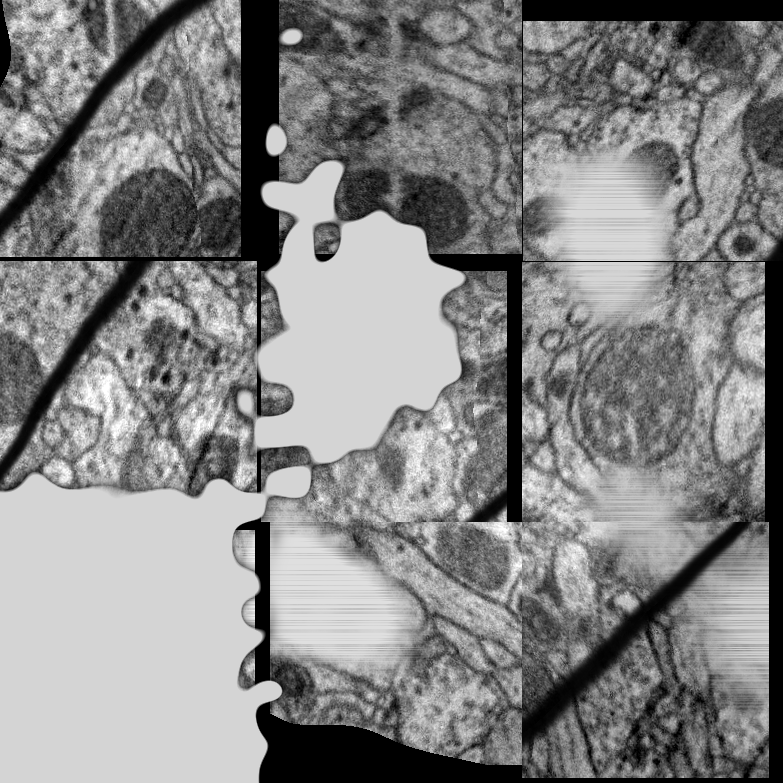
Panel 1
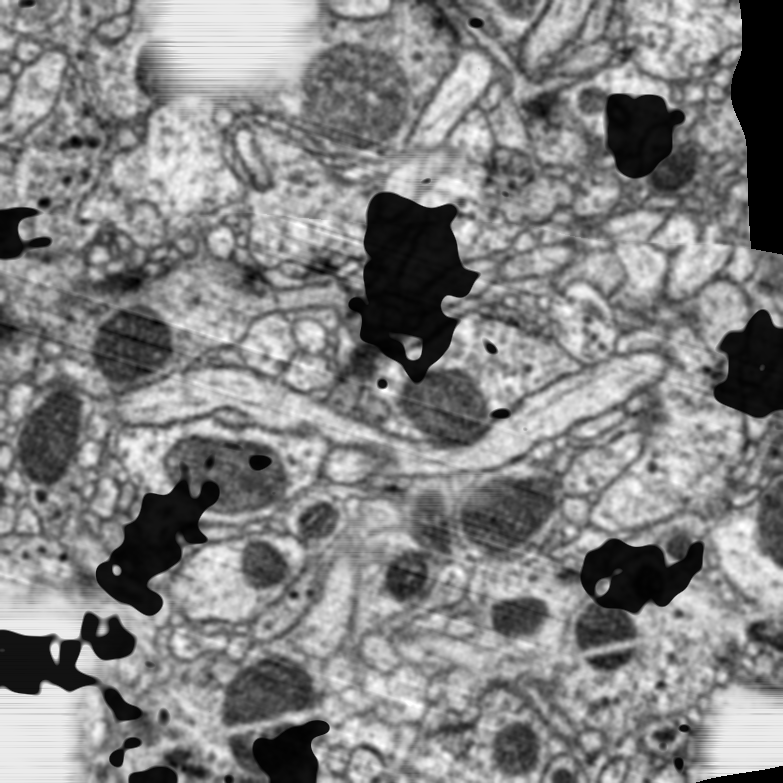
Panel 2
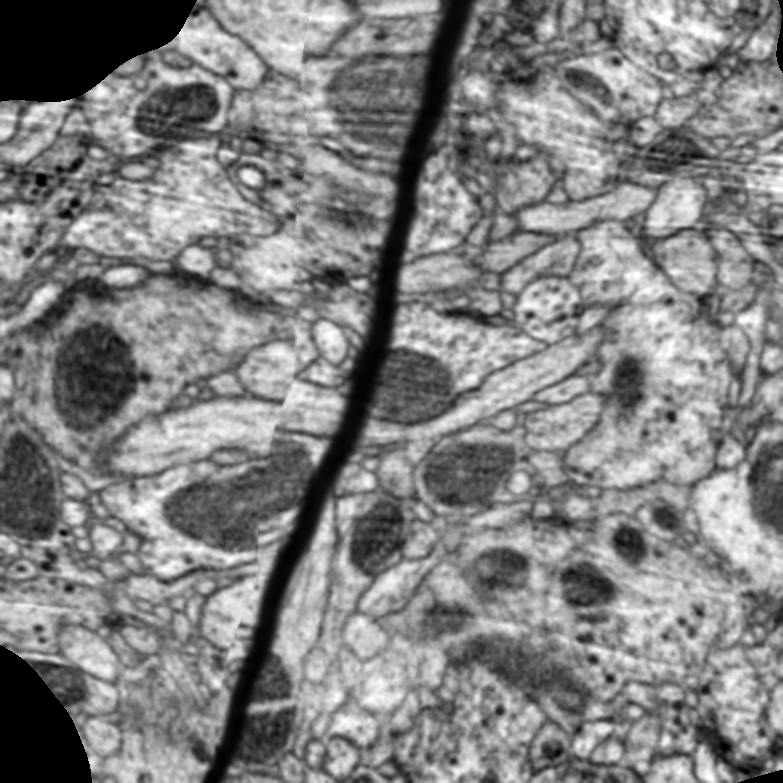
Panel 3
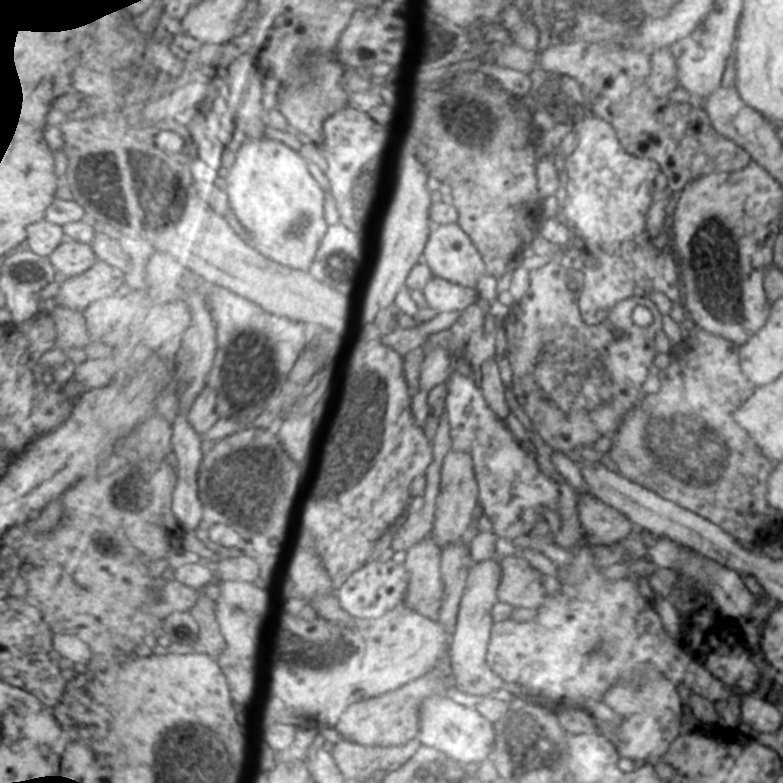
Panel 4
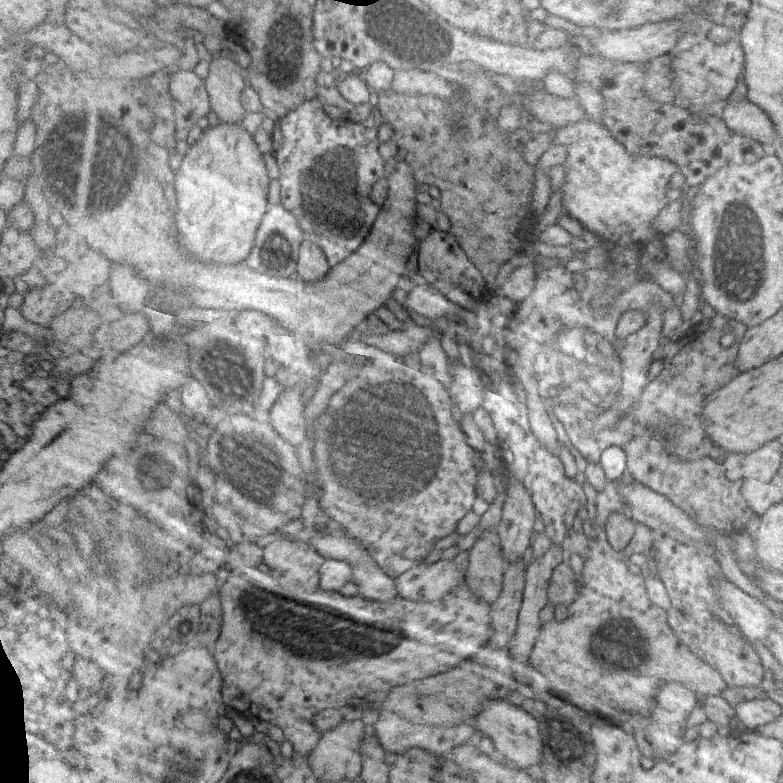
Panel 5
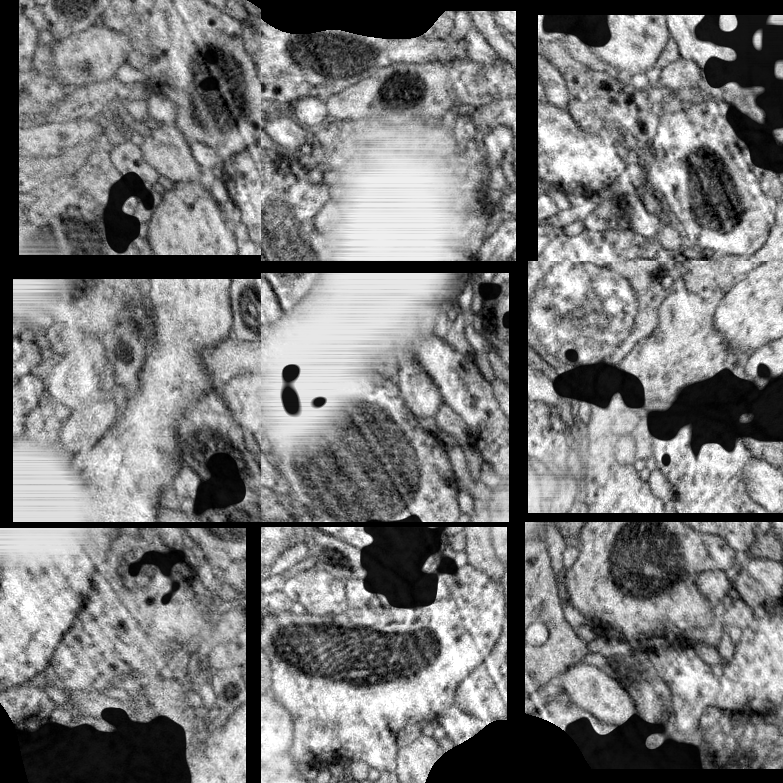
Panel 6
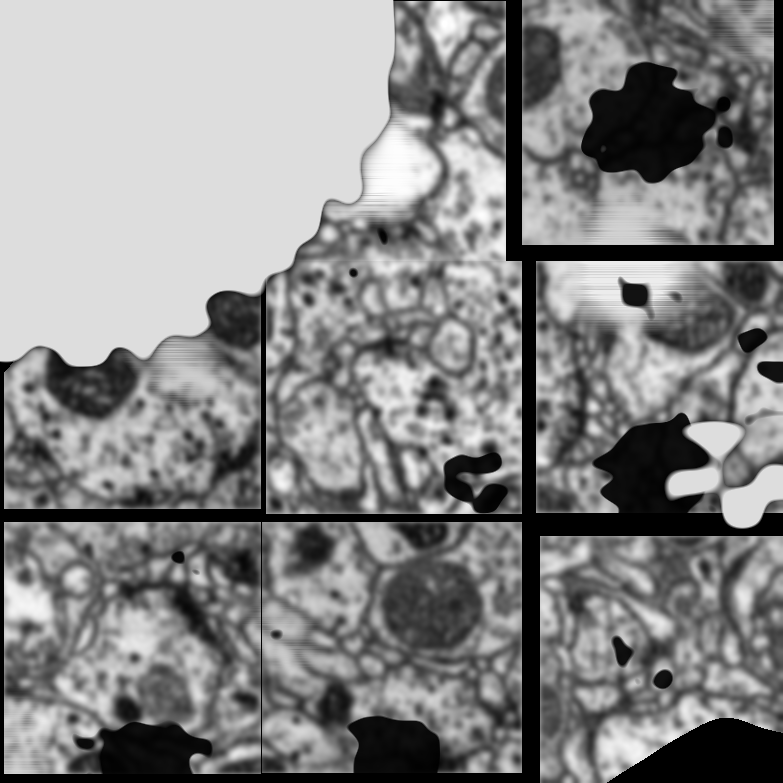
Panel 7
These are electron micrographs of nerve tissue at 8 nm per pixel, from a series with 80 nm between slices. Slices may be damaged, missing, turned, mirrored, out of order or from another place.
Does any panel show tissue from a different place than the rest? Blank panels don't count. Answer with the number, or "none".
7

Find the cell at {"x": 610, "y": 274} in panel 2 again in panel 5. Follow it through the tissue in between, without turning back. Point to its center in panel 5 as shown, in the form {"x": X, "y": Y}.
{"x": 487, "y": 569}

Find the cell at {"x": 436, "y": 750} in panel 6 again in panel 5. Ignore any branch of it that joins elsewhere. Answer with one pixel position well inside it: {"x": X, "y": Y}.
{"x": 336, "y": 760}

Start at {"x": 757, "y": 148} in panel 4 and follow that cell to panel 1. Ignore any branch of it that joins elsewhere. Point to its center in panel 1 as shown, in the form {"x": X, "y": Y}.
{"x": 217, "y": 313}

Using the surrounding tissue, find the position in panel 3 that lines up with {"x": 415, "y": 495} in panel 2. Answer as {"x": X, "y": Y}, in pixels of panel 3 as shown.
{"x": 376, "y": 457}

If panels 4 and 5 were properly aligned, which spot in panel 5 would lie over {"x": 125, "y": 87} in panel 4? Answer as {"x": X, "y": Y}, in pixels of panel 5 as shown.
{"x": 112, "y": 32}

